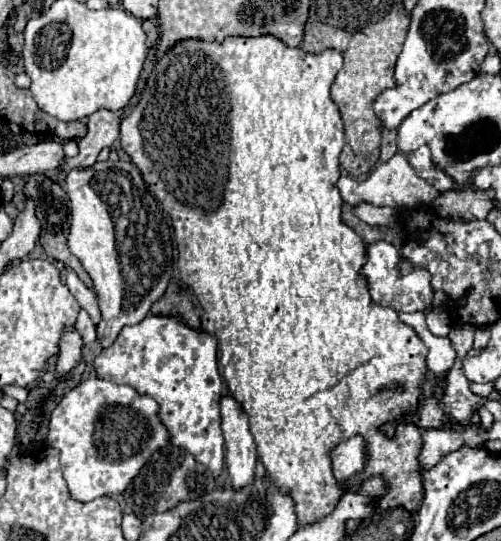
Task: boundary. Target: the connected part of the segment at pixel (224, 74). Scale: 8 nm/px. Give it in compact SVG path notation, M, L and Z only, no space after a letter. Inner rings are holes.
M274 35L260 37L226 37L222 43L206 43L200 39L184 39L170 47L156 63L146 81L146 89L142 93L140 103L122 119L120 123L120 147L130 155L132 163L140 169L150 193L158 197L164 211L172 219L174 237L178 245L178 267L182 281L194 291L198 303L204 309L202 329L218 337L220 345L220 365L224 369L224 379L228 383L230 393L242 403L244 411L250 419L250 433L258 447L258 457L262 459L268 475L274 483L294 497L298 523L310 525L324 515L332 513L342 493L358 487L364 479L374 475L384 475L390 483L390 491L384 499L380 499L380 507L406 507L408 511L418 511L422 499L422 477L418 469L418 451L420 451L420 431L412 427L412 423L404 423L400 427L400 435L396 439L384 439L378 433L380 423L388 419L400 419L404 407L412 407L420 397L420 385L426 373L426 355L428 349L416 335L416 331L398 319L398 311L394 307L384 307L374 303L368 293L368 279L360 273L368 261L366 243L342 223L342 197L336 191L336 183L340 179L340 153L344 147L344 125L340 117L338 105L330 99L330 87L342 69L342 53L336 49L324 49L316 55L302 51L300 47L288 47ZM352 435L364 435L368 439L368 467L364 475L350 479L342 489L330 467L330 451L344 439Z

